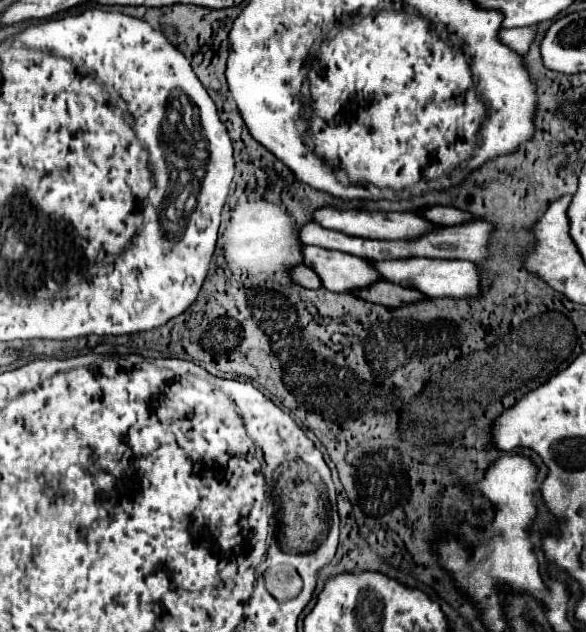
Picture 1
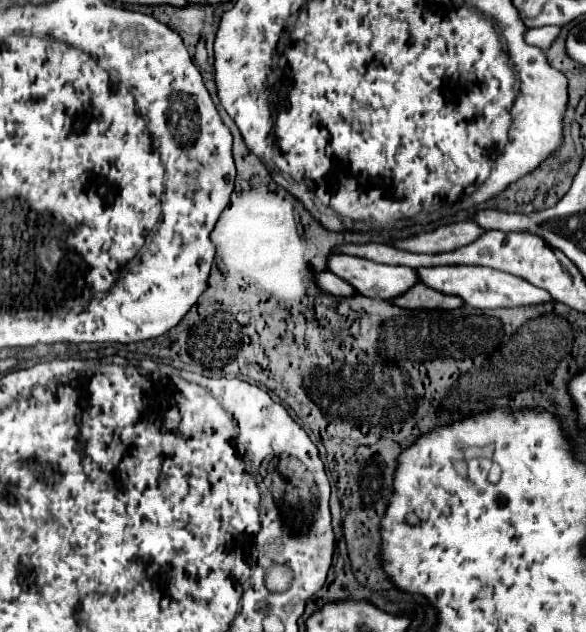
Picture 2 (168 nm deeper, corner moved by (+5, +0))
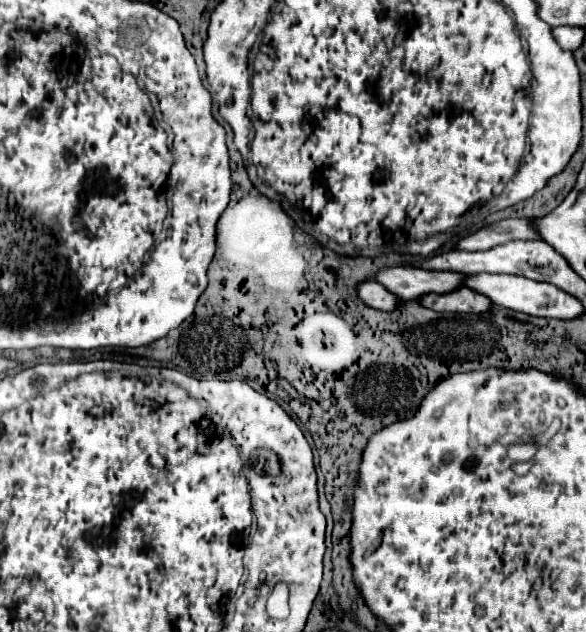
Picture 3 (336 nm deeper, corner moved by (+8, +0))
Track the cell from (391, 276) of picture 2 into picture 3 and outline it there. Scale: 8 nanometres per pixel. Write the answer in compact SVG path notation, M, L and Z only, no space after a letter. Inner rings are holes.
M392 267L392 269L384 269L382 273L378 273L376 281L382 283L392 293L396 293L398 297L404 297L404 301L410 301L410 299L420 299L428 293L452 293L452 289L464 287L466 277L468 275L464 273L452 273L452 271L428 271L420 267Z

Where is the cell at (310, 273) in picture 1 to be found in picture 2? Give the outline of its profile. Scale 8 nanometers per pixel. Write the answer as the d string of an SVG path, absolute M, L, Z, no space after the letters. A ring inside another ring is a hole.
M323 271L323 273L315 273L313 275L313 281L319 285L319 289L323 289L325 293L331 293L331 295L343 295L343 297L349 297L349 295L355 295L355 289L339 279L337 275L333 275L331 271Z

